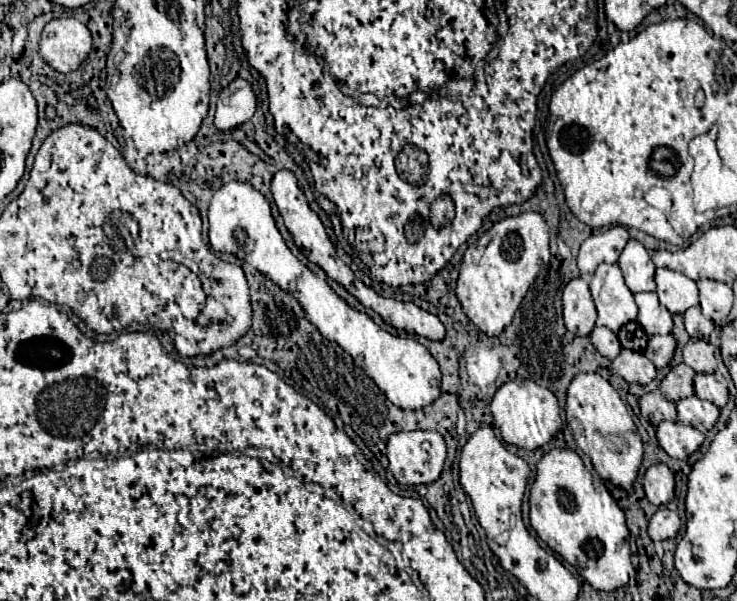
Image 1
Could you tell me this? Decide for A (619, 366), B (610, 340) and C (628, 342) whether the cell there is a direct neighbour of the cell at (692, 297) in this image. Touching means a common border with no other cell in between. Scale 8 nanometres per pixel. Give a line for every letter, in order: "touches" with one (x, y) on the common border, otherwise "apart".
A: apart
B: apart
C: apart

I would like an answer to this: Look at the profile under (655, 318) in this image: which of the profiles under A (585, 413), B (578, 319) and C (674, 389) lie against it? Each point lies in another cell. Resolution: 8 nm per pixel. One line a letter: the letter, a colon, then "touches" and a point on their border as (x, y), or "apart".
A: apart
B: apart
C: apart

